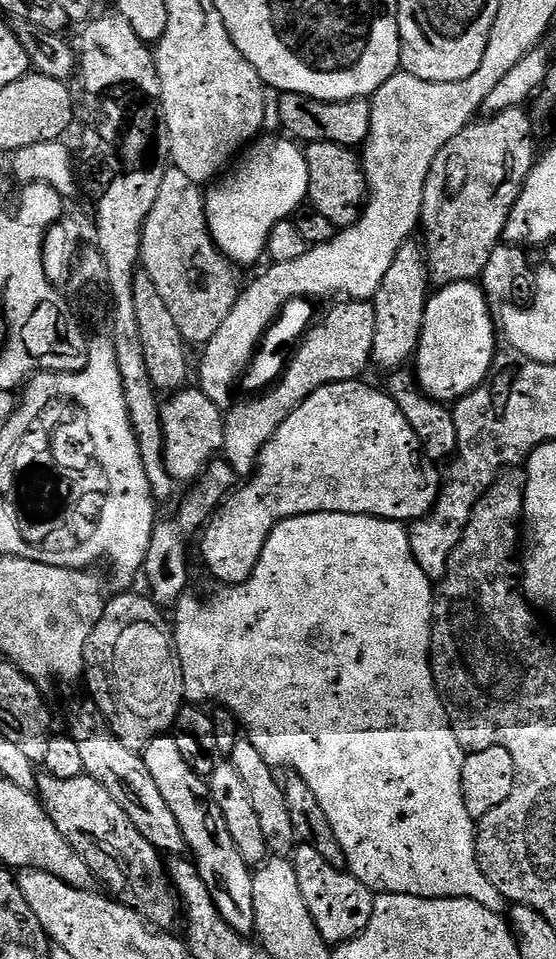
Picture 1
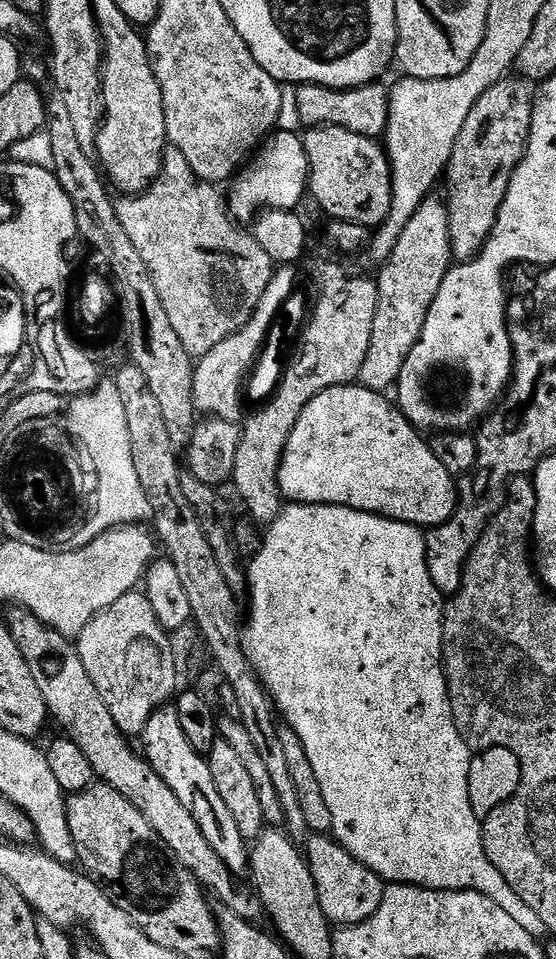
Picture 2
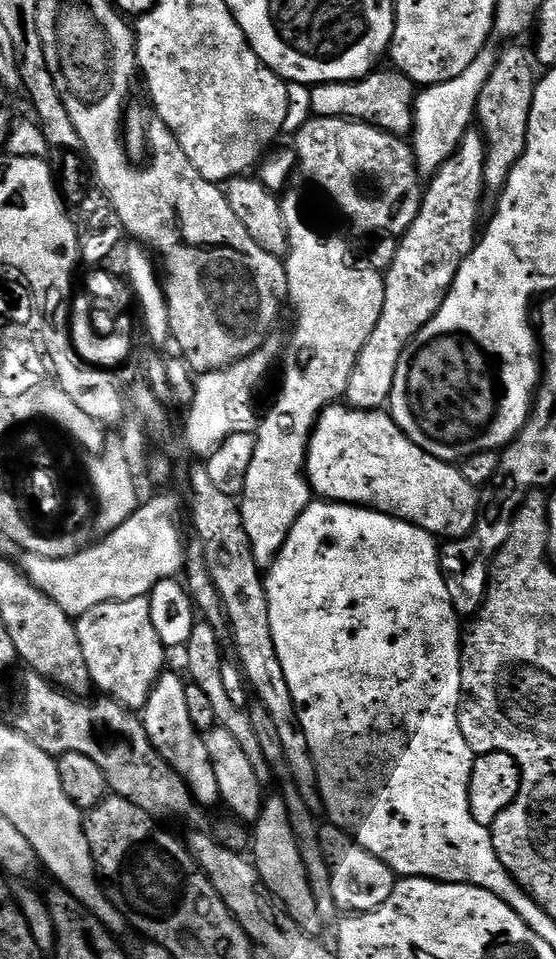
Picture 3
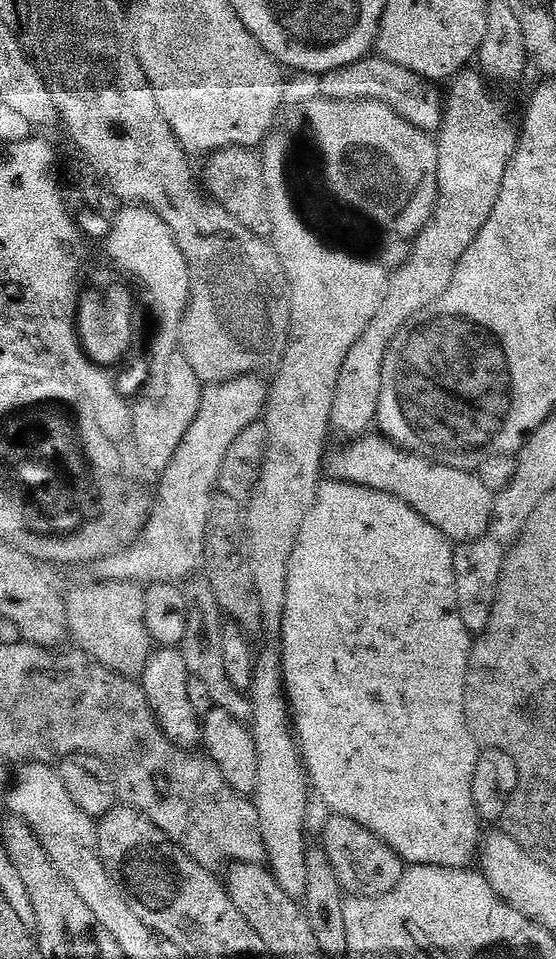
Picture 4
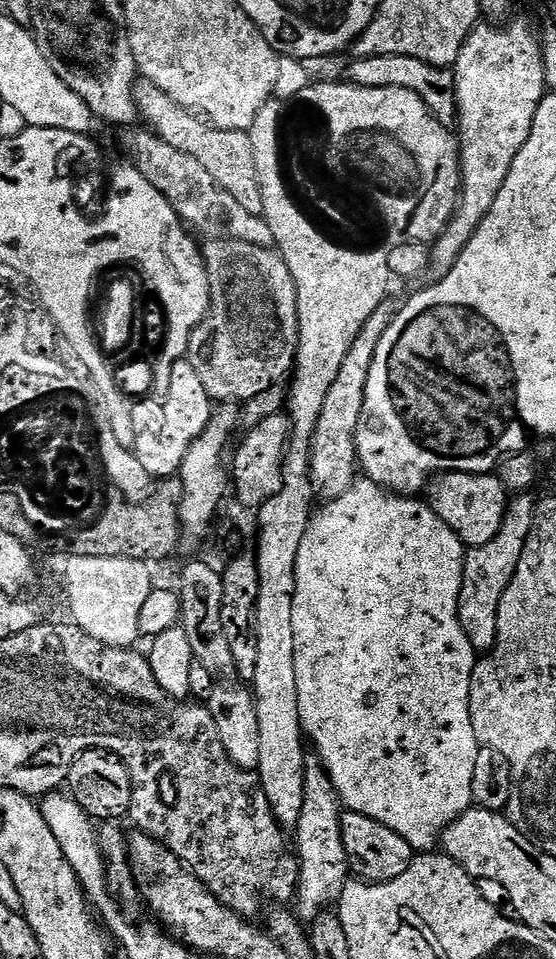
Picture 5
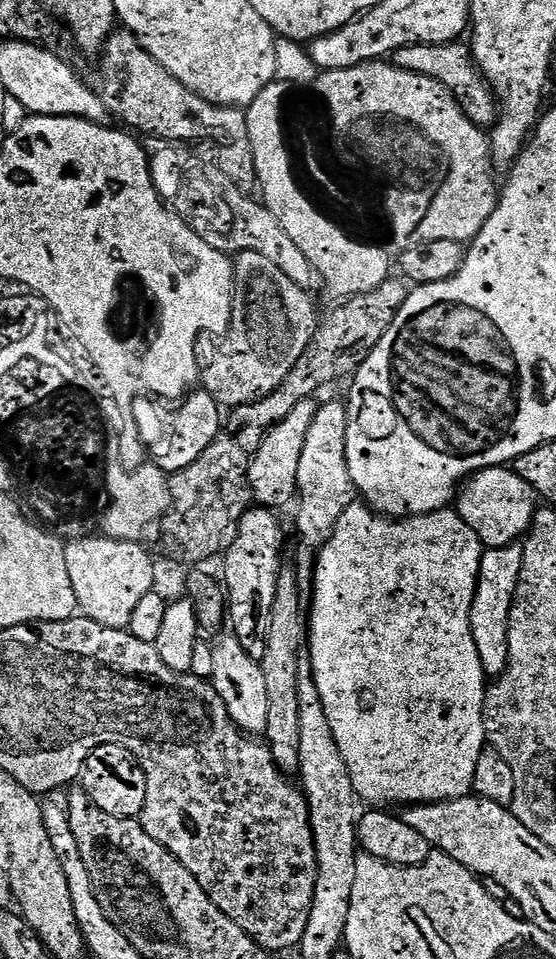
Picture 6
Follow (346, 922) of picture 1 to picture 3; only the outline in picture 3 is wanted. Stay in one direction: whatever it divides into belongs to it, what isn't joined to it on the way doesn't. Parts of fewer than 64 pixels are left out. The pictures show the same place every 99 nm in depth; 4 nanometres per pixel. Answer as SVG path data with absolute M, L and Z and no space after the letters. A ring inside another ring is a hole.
M324 822L319 825L319 829L320 841L328 857L330 890L337 909L344 914L355 914L369 912L382 906L382 902L386 902L386 898L390 898L394 890L398 879L396 873L390 870L390 866L386 866L386 862L374 858L370 850L358 844L353 836L349 836L336 824Z

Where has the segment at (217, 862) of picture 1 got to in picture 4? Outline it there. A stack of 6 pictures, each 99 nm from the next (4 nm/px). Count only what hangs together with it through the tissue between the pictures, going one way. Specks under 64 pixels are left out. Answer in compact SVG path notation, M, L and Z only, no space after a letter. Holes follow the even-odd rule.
M160 646L149 655L142 673L144 693L150 702L150 710L156 716L160 729L180 748L196 750L202 744L202 720L194 714L194 706L190 706L188 667L179 647Z

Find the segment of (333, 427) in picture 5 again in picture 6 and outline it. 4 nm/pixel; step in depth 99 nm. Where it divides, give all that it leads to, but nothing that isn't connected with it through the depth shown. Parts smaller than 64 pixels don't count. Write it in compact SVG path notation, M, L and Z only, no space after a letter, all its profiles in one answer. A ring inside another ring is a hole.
M332 400L329 404L321 403L314 414L314 422L310 422L310 431L306 433L306 446L302 446L302 458L298 462L298 482L296 491L298 499L295 501L296 508L296 532L300 540L308 548L319 550L323 548L328 536L334 530L338 518L348 507L354 503L352 479L350 470L346 466L346 422L348 410L343 403Z

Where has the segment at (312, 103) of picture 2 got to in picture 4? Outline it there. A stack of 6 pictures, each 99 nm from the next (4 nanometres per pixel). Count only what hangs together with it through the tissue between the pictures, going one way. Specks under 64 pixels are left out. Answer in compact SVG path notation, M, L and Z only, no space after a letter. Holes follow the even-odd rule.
M379 54L363 56L358 62L350 62L350 66L338 66L338 70L323 73L320 95L326 100L382 102L406 118L406 122L429 134L439 133L440 125L444 122L446 96L441 85L437 81L427 80L422 74L414 74L414 70L406 70L406 66L398 66L398 62L390 62Z

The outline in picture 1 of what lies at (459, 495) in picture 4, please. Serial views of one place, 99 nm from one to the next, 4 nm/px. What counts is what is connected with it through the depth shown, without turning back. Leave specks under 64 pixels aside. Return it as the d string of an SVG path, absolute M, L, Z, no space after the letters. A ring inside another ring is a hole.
M347 380L314 390L314 394L303 400L298 410L294 410L294 414L278 426L274 438L266 442L256 471L213 512L202 532L204 541L200 544L200 552L204 555L209 572L214 579L221 580L221 585L244 584L251 578L266 546L266 538L270 538L272 531L283 520L315 512L337 512L411 522L427 516L432 509L438 492L428 485L428 472L424 469L426 460L420 440L414 430L410 430L410 422L406 422L402 410L398 410L387 391L380 389L379 392L364 383Z

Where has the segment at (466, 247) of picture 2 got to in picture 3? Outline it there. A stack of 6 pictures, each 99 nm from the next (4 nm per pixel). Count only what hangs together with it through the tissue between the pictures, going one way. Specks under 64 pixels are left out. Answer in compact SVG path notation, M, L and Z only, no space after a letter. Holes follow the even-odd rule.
M512 42L509 48L499 49L496 64L482 86L482 94L476 103L475 119L484 137L487 152L484 158L484 187L489 193L499 194L508 181L508 172L524 153L528 137L528 123L532 109L532 95L536 89L537 73L532 73L530 52Z

